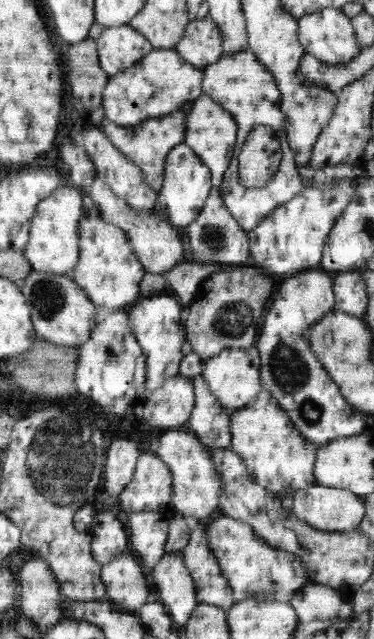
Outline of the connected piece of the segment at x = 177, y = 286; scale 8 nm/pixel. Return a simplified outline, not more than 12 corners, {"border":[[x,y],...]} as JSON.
{"border":[[177,264],[163,276],[182,306],[188,306],[198,285],[216,266]]}

